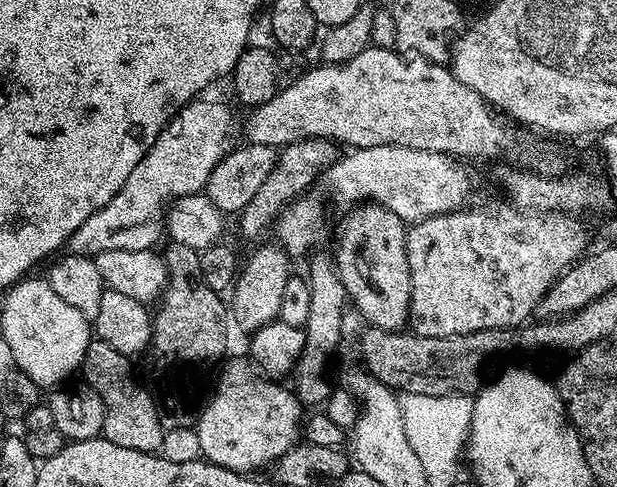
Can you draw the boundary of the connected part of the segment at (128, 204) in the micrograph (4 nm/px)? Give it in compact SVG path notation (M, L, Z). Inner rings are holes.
M194 99L189 104L184 105L182 109L177 111L177 116L161 130L157 136L155 144L149 148L149 154L146 155L140 163L135 167L135 171L131 171L131 175L127 179L127 183L123 183L123 187L111 199L111 203L107 203L103 207L99 207L99 211L95 211L91 215L91 219L87 219L87 223L83 223L83 227L79 227L79 231L75 231L69 236L67 249L74 257L92 257L96 259L103 251L143 251L144 249L153 249L156 241L160 239L161 232L167 229L167 209L164 209L165 201L172 202L174 199L180 199L186 195L197 195L204 190L207 179L211 175L211 171L215 171L215 167L222 159L225 158L229 145L229 128L233 125L233 113L221 101L201 101L205 99Z

